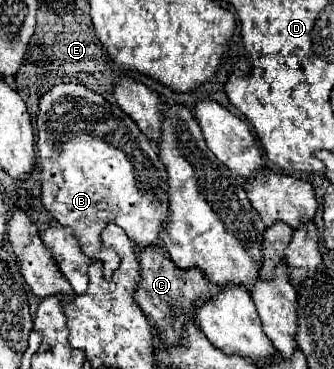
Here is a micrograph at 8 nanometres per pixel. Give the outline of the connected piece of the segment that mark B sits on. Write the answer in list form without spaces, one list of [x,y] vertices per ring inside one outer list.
[[[57,84],[39,98],[37,130],[41,202],[59,224],[73,228],[73,234],[85,254],[89,254],[93,260],[105,262],[105,278],[109,278],[111,272],[119,266],[119,256],[113,250],[101,248],[99,236],[105,224],[115,222],[123,226],[123,230],[135,244],[147,246],[159,242],[161,218],[165,218],[167,174],[155,146],[149,146],[147,136],[139,132],[137,124],[119,106],[107,102],[105,98],[99,98],[99,94],[87,90],[83,84]]]

